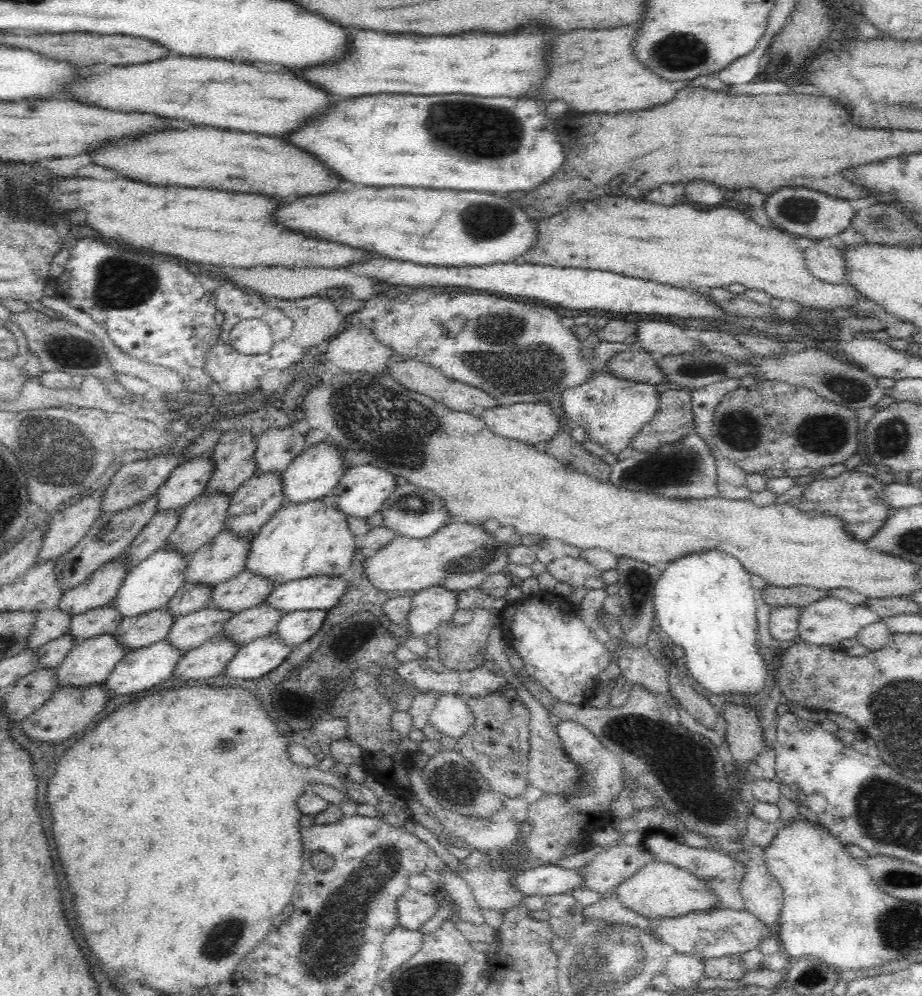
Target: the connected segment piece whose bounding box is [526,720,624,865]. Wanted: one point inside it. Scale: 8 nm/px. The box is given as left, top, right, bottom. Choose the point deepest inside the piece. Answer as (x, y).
(556, 822)

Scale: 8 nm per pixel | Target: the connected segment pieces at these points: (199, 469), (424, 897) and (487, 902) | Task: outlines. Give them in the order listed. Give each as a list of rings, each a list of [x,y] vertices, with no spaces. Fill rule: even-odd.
[[[209,457],[182,461],[157,491],[157,512],[181,512],[190,502],[204,493],[204,486],[214,472]]]
[[[407,887],[396,902],[396,917],[398,917],[396,926],[400,925],[415,931],[435,914],[437,908],[438,903],[433,891],[423,894]]]
[[[490,860],[482,861],[476,868],[460,872],[472,889],[474,903],[482,910],[507,911],[517,907],[525,897],[510,885],[510,878],[518,872],[490,867]]]

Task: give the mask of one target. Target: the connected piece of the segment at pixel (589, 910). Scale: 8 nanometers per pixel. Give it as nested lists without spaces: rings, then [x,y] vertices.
[[[613,895],[607,899],[601,899],[593,904],[583,906],[582,920],[630,925],[634,928],[640,928],[641,932],[652,923],[650,918],[639,915],[624,907],[620,903],[620,900],[618,900],[618,897],[614,897]]]

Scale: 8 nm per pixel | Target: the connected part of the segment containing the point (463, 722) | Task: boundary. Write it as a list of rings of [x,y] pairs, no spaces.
[[[441,694],[436,699],[432,712],[428,714],[427,723],[435,727],[440,734],[458,739],[470,724],[474,724],[474,717],[466,707],[462,695]]]

